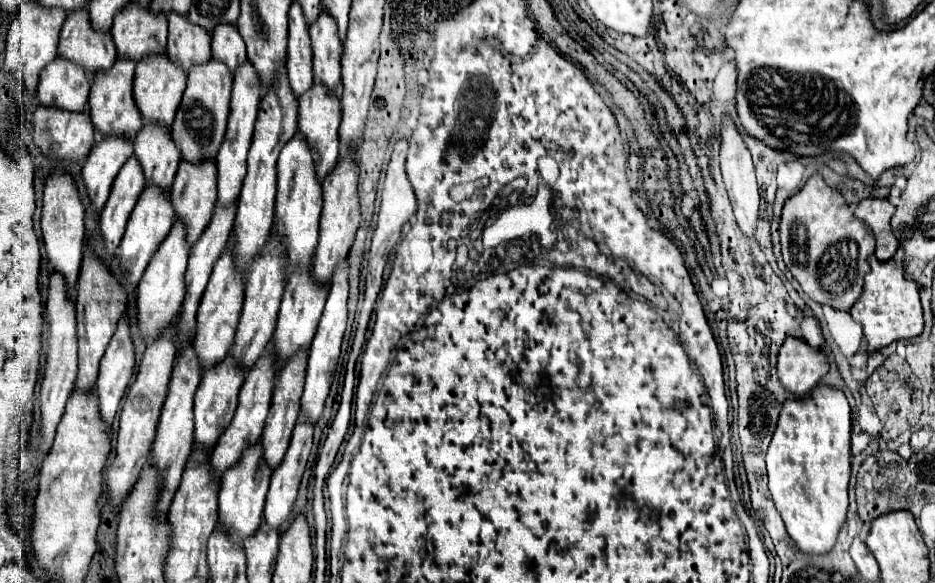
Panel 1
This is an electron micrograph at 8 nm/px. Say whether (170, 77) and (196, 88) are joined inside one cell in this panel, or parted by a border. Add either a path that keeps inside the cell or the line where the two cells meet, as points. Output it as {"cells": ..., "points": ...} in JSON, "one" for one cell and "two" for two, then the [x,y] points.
{"cells":"two","points":[[170,129],[172,128],[172,123],[174,122],[177,110],[179,109],[183,97],[183,92],[186,88],[186,75]]}

